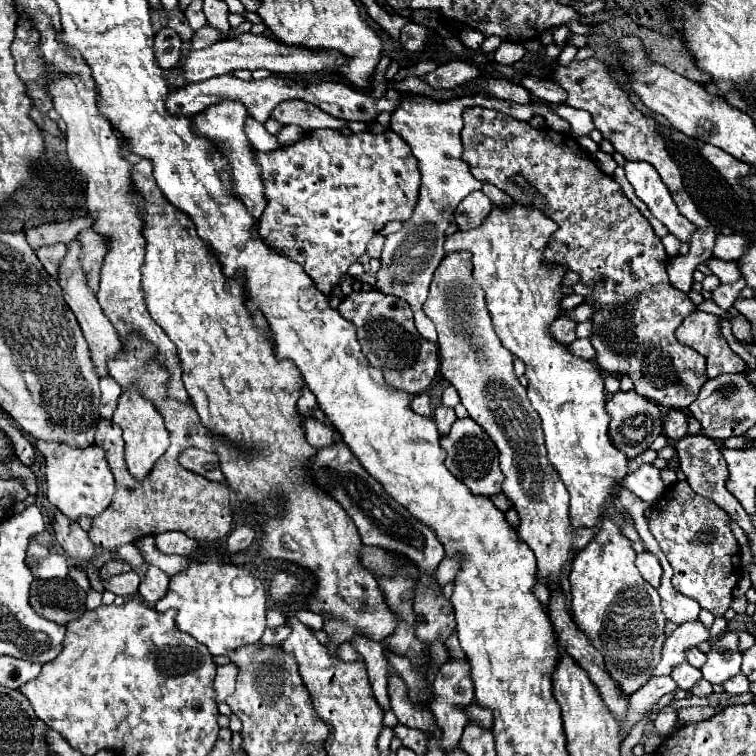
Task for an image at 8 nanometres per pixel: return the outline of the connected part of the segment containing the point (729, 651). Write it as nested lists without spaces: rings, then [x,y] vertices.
[[[726,632],[722,638],[712,642],[700,672],[710,684],[722,684],[740,672],[740,660],[742,654],[738,650],[738,634]]]

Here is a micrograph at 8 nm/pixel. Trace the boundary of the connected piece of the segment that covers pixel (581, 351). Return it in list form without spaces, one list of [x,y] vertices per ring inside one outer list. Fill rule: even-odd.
[[[588,338],[586,340],[574,340],[568,348],[578,358],[584,358],[584,360],[592,360],[594,358],[594,348],[592,348],[592,344],[590,344]]]

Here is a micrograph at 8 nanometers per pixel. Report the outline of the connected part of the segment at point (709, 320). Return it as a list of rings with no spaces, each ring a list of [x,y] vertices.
[[[692,312],[684,322],[676,328],[676,340],[694,348],[698,354],[706,358],[706,374],[708,378],[720,376],[726,372],[744,372],[746,362],[734,354],[720,330],[720,318],[706,312]]]

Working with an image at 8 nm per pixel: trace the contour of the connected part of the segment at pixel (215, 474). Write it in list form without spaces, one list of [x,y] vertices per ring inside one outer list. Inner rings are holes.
[[[188,448],[184,454],[180,454],[180,464],[184,468],[208,478],[208,480],[216,480],[216,482],[224,480],[216,452],[204,452],[204,450]]]

